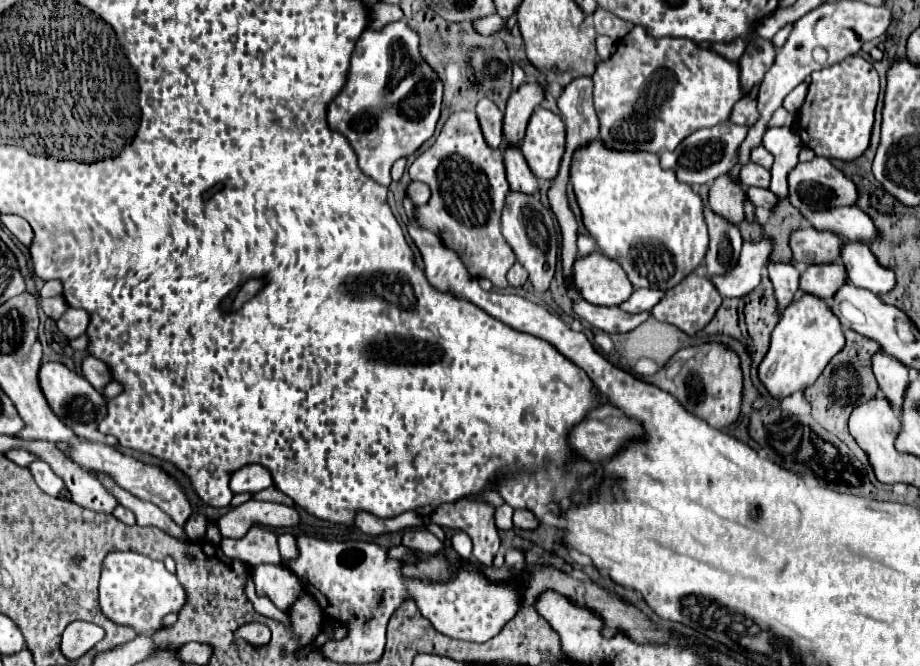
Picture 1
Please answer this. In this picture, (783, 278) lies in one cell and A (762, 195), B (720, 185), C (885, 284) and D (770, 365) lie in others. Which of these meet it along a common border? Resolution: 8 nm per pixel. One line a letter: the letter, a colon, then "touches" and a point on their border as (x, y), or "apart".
A: apart
B: apart
C: apart
D: touches (790, 302)

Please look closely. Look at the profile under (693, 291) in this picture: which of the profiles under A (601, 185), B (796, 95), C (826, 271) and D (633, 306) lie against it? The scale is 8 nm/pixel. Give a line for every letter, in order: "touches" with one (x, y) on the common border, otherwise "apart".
A: touches (681, 280)
B: apart
C: apart
D: touches (658, 302)

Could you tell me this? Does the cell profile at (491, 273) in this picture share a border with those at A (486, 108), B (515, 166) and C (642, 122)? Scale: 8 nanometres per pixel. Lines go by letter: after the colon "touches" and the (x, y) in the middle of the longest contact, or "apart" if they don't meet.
A: touches (482, 134)
B: touches (504, 169)
C: apart

